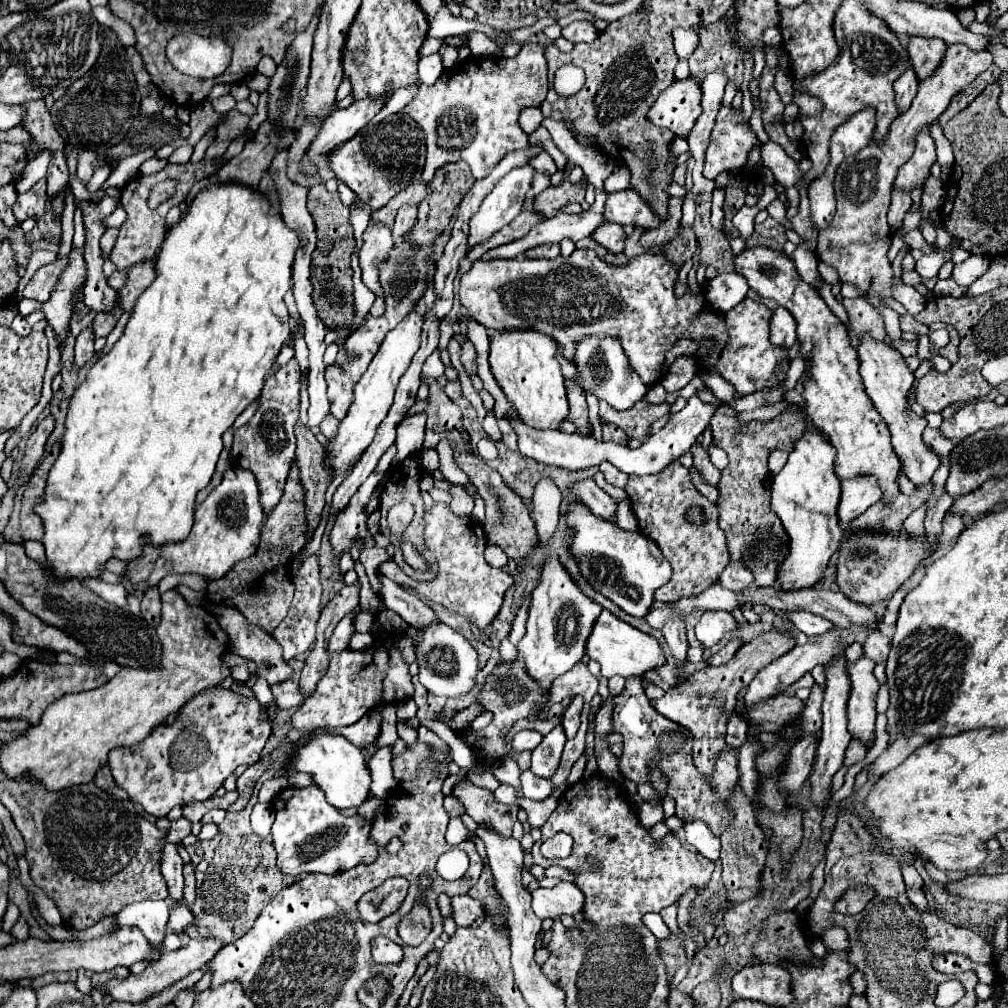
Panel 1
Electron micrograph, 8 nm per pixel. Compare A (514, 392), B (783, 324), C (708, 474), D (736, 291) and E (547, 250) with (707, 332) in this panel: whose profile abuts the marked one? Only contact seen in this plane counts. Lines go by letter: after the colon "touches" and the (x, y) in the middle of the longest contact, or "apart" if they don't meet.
A: touches (531, 329)
B: touches (769, 335)
C: apart
D: touches (715, 308)
E: touches (541, 257)

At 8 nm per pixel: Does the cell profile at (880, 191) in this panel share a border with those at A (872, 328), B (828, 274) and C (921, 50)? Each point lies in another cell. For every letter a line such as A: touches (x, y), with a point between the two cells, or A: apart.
A: touches (879, 313)
B: touches (831, 266)
C: touches (938, 65)

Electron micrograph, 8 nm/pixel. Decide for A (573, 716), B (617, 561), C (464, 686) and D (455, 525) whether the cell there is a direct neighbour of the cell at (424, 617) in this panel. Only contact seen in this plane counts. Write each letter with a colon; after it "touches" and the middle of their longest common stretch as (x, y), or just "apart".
A: apart
B: apart
C: touches (427, 625)
D: touches (403, 586)

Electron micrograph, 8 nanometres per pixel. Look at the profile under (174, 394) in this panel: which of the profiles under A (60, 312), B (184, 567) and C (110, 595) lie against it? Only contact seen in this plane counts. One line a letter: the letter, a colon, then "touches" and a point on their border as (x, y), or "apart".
A: apart
B: touches (167, 543)
C: touches (90, 578)

